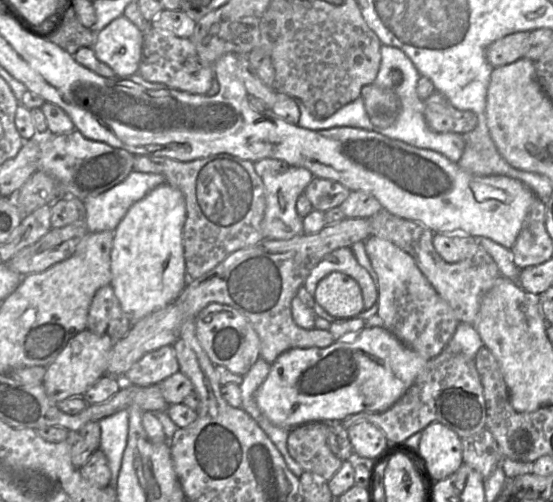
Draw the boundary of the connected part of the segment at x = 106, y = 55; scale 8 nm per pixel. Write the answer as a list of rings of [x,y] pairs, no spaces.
[[[125,16],[114,19],[95,36],[93,51],[98,60],[107,64],[116,77],[129,77],[137,73],[142,57],[144,34]]]

